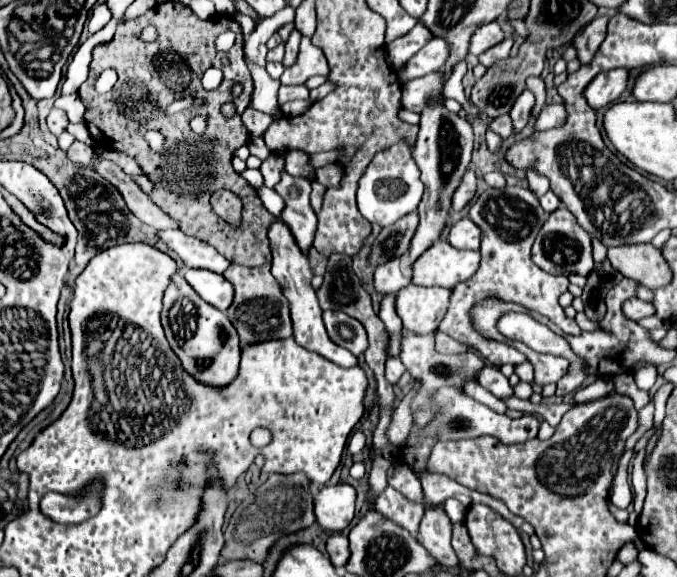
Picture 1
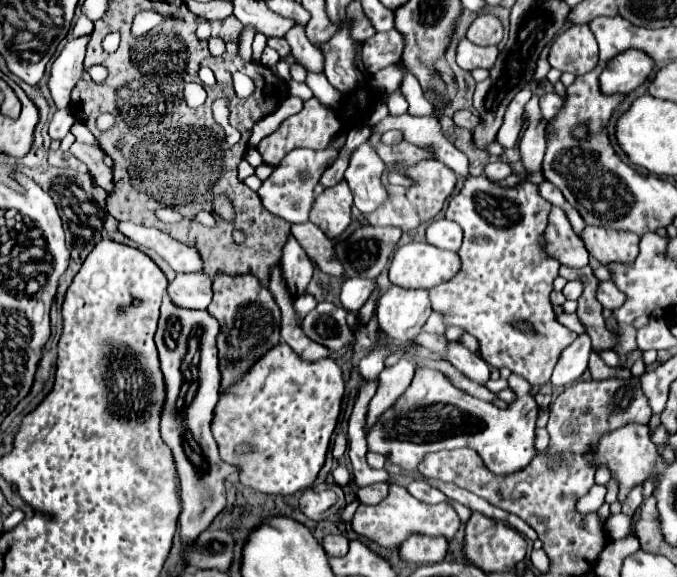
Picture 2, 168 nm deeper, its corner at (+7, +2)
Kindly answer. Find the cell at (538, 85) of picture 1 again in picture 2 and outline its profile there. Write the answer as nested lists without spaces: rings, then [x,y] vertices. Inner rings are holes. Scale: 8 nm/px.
[[[532,95],[532,99],[526,105],[528,113],[528,127],[520,139],[520,153],[522,153],[522,163],[528,173],[538,171],[544,159],[546,151],[546,119],[540,115],[538,107],[538,95]]]

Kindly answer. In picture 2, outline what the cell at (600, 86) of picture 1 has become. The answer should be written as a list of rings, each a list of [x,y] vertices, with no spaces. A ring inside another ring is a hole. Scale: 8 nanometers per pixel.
[[[626,49],[612,57],[600,75],[604,93],[630,93],[638,89],[654,69],[654,59],[640,49]]]

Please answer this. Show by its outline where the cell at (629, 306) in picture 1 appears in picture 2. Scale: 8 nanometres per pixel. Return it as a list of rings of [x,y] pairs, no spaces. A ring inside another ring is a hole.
[[[600,281],[596,299],[602,303],[604,309],[616,309],[620,303],[624,303],[624,295],[618,291],[618,287],[612,281]]]

